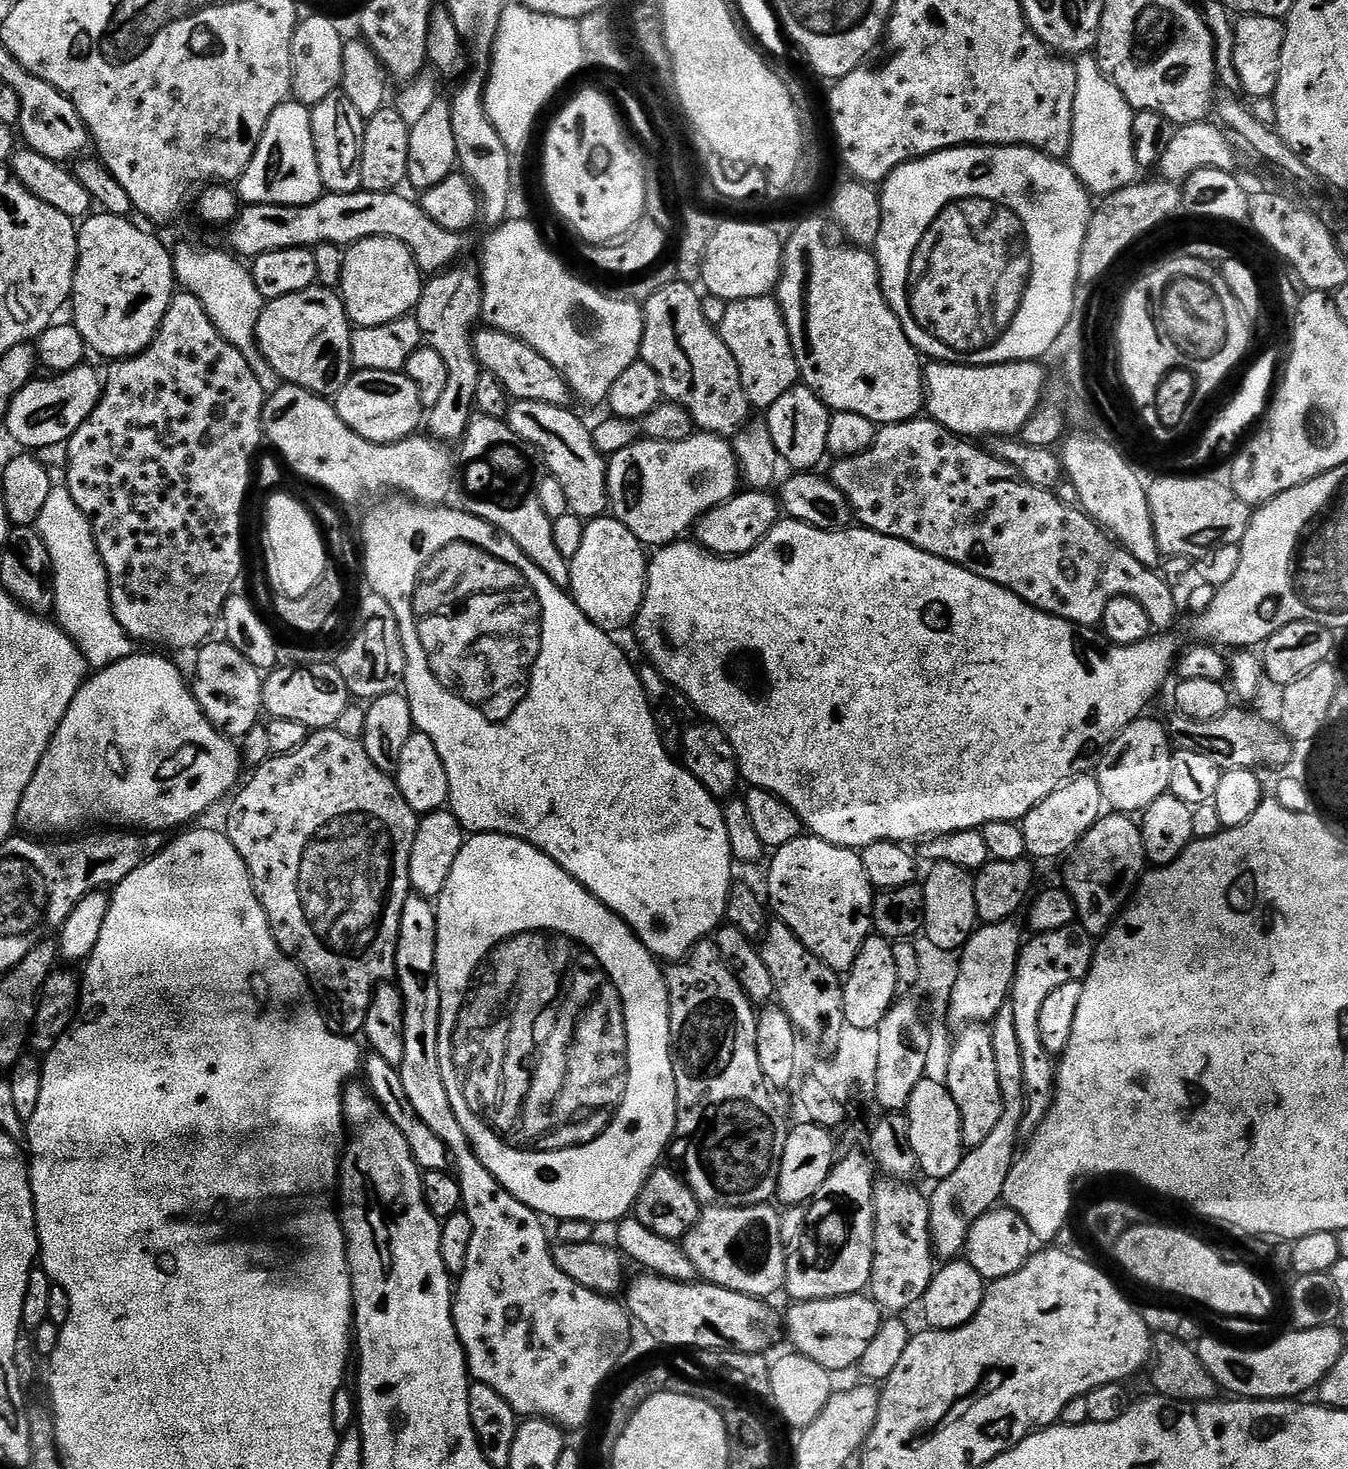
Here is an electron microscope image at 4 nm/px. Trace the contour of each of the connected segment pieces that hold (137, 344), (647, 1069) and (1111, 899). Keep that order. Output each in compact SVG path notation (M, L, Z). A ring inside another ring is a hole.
M100 210L89 215L79 225L76 241L76 277L72 283L70 297L71 319L78 334L82 334L85 344L93 353L109 356L109 361L126 360L136 356L150 346L150 342L160 329L162 318L178 291L172 252L164 249L164 244L156 236L143 232L136 224L131 224L128 216L115 216Z
M482 832L482 833L479 833L479 834L472 834L472 835L469 835L469 836L468 836L468 837L467 837L467 839L465 839L465 841L464 841L464 845L463 845L463 846L462 846L462 850L461 850L461 851L460 851L460 853L459 853L459 854L458 854L458 858L454 858L454 866L453 866L453 867L452 867L452 869L451 869L451 870L450 870L450 878L446 878L446 886L445 886L445 887L444 887L444 889L443 889L443 890L442 890L442 894L441 894L441 895L440 895L440 896L439 896L439 897L438 897L438 899L437 899L437 900L436 900L436 901L435 901L435 905L436 905L436 921L437 921L437 922L438 922L438 934L437 934L437 935L436 935L436 989L438 989L438 991L440 991L440 1033L439 1033L439 1034L438 1034L438 1066L439 1066L439 1067L440 1067L440 1069L441 1069L441 1070L442 1070L442 1082L446 1082L446 1094L450 1094L450 1106L454 1106L454 1114L458 1114L458 1122L459 1122L459 1123L460 1123L460 1125L461 1125L461 1126L462 1126L462 1130L466 1130L466 1138L467 1138L467 1139L468 1139L468 1140L469 1140L469 1141L470 1141L470 1143L471 1143L471 1144L472 1144L472 1150L473 1150L473 1152L475 1152L475 1153L476 1153L476 1157L477 1157L477 1158L478 1158L478 1159L480 1159L480 1161L481 1161L481 1162L482 1162L482 1166L486 1166L486 1170L490 1170L490 1174L494 1174L494 1178L495 1178L495 1179L496 1179L496 1180L497 1180L497 1181L498 1181L498 1183L499 1183L499 1184L500 1184L500 1185L501 1185L501 1186L502 1186L502 1187L504 1187L504 1189L506 1189L506 1191L507 1191L507 1192L508 1192L508 1193L510 1193L510 1195L512 1195L512 1196L513 1196L513 1197L514 1197L514 1198L518 1198L518 1199L519 1199L519 1200L521 1200L521 1202L522 1202L522 1203L524 1203L524 1204L525 1204L525 1205L526 1205L526 1206L527 1206L527 1207L528 1207L528 1208L532 1208L532 1209L534 1209L534 1210L535 1210L535 1211L536 1211L536 1212L537 1212L537 1213L538 1213L538 1214L539 1214L539 1215L540 1215L540 1216L541 1216L541 1217L544 1217L544 1218L549 1218L549 1217L548 1217L548 1216L553 1216L553 1218L554 1218L554 1219L553 1219L553 1221L556 1221L556 1222L559 1222L559 1221L562 1221L562 1220L569 1220L569 1219L570 1219L570 1218L578 1218L578 1219L579 1219L579 1220L585 1220L585 1221L586 1221L586 1222L590 1222L590 1223L591 1223L591 1224L594 1224L594 1225L597 1225L597 1226L603 1226L603 1224L612 1224L612 1223L613 1223L613 1224L612 1224L612 1225L615 1225L615 1224L616 1224L616 1223L617 1223L617 1222L619 1222L619 1221L621 1221L621 1220L623 1220L623 1219L625 1219L625 1217L627 1217L627 1216L628 1216L628 1215L629 1215L629 1213L631 1213L631 1212L632 1212L632 1211L633 1211L633 1209L635 1209L635 1206L636 1206L636 1199L637 1199L637 1198L638 1198L638 1194L639 1194L639 1193L640 1193L640 1191L641 1191L641 1190L642 1190L642 1186L643 1186L643 1185L644 1185L644 1184L645 1184L645 1183L646 1183L646 1182L647 1182L647 1181L648 1181L648 1179L649 1179L649 1178L650 1178L650 1174L651 1174L651 1173L652 1173L652 1172L655 1172L655 1171L656 1171L656 1169L657 1169L657 1167L658 1167L658 1165L659 1165L659 1164L660 1164L660 1163L661 1163L661 1161L663 1161L663 1160L660 1160L660 1159L662 1159L662 1158L663 1158L663 1156L664 1156L664 1159L665 1159L665 1156L666 1156L666 1153L667 1153L667 1152L668 1152L668 1151L669 1151L669 1148L670 1148L670 1145L671 1145L671 1143L672 1143L672 1138L673 1138L673 1136L675 1136L675 1135L676 1135L676 1079L675 1079L675 1078L674 1078L674 1070L673 1070L673 1069L672 1069L672 1039L671 1039L671 1038L670 1038L670 1010L669 1010L669 1009L668 1009L668 987L667 987L667 986L666 986L666 982L665 982L665 981L664 981L664 974L663 974L663 971L662 971L662 968L661 968L661 965L660 965L660 964L659 964L659 963L658 963L658 961L657 961L657 959L656 959L656 957L655 957L655 956L653 956L653 955L652 955L652 953L651 953L651 952L648 952L648 951L647 951L647 950L646 950L646 946L645 946L645 945L644 945L644 944L643 944L643 943L642 943L642 941L640 941L640 940L639 940L639 939L638 939L638 937L637 937L637 936L636 936L636 933L635 933L635 932L633 932L633 931L632 931L632 929L631 929L631 928L629 928L629 927L628 927L628 925L627 925L627 924L625 924L625 923L624 923L624 921L623 921L623 920L621 920L621 919L620 919L620 917L619 917L619 916L616 916L616 915L615 915L615 914L613 914L613 912L612 912L612 911L611 911L611 910L609 910L609 909L608 909L608 908L607 908L607 906L605 906L605 905L604 905L604 903L602 903L602 901L600 901L600 899L598 899L598 897L596 897L596 896L595 896L595 895L594 895L594 894L590 894L590 893L589 893L589 892L588 892L588 891L587 891L587 890L586 890L586 889L584 889L584 888L583 888L583 886L582 886L582 885L581 885L581 884L580 884L580 883L578 883L578 881L577 881L577 880L576 880L576 879L575 879L575 878L574 878L574 877L572 877L572 876L571 876L571 875L570 875L570 874L566 874L566 870L562 870L562 866L558 866L558 862L554 862L554 861L553 861L553 860L551 860L551 859L550 859L550 858L549 858L549 857L548 857L548 856L547 856L547 855L546 855L546 854L542 854L542 850L538 850L538 849L537 849L537 848L535 848L535 847L534 847L534 846L530 846L530 845L529 845L529 844L527 844L527 843L526 843L526 842L525 842L525 841L524 841L524 840L520 840L520 839L518 839L518 838L517 838L517 837L516 837L516 836L503 836L503 835L502 835L502 834L498 834L498 833L497 833L497 832Z
M1128 814L1101 816L1100 821L1072 849L1066 863L1062 887L1076 907L1079 927L1084 927L1085 937L1103 937L1112 927L1112 921L1129 903L1146 871L1142 834L1137 821Z

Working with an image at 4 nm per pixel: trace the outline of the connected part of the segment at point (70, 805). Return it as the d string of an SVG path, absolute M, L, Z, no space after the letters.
M139 654L127 656L118 662L109 664L107 668L93 671L85 679L78 694L74 694L74 702L70 702L46 754L42 754L42 758L34 770L34 778L30 778L30 786L26 786L26 790L22 794L20 805L16 811L16 824L21 833L35 834L40 838L47 837L44 836L47 832L72 834L75 833L72 832L75 828L80 828L83 824L119 826L124 830L136 830L141 826L148 830L169 830L168 828L176 828L179 824L188 824L191 820L198 819L207 808L214 807L224 795L227 797L241 783L242 752L237 745L235 748L232 744L235 743L209 722L204 711L198 706L196 695L192 692L189 681L187 679L184 681L183 674L166 657L139 656Z

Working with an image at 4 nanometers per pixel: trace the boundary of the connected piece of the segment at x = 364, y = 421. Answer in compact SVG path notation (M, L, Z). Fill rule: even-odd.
M356 370L334 397L336 413L362 438L375 444L393 444L405 440L421 427L425 408L418 398L418 386L403 372Z

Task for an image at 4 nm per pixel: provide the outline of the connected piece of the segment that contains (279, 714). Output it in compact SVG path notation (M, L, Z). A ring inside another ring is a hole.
M332 662L280 666L264 676L263 711L273 720L290 718L290 722L302 722L302 726L309 730L331 728L338 722L348 703L348 683Z

